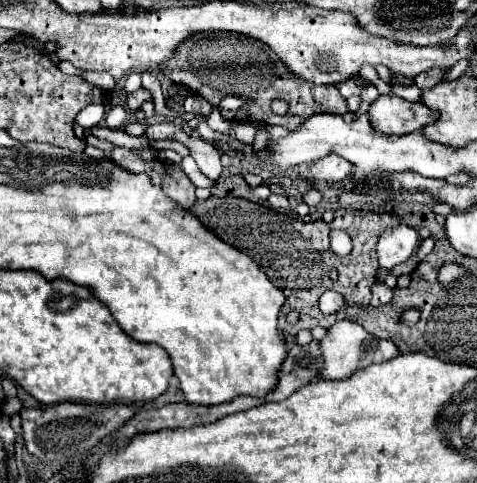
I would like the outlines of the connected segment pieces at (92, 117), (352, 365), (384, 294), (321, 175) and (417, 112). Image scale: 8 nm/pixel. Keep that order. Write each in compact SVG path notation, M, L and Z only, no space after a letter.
M88 105L84 107L80 113L78 113L78 119L76 123L90 129L90 127L96 127L104 121L104 115L106 115L106 107L104 105Z
M340 319L328 329L326 337L320 341L320 351L322 351L322 363L324 363L320 371L322 379L344 379L358 369L366 369L368 365L374 365L374 363L384 363L398 355L398 349L394 347L394 343L390 343L388 339L378 339L370 335L366 329L362 329L362 325L350 319Z
M378 281L378 283L372 287L372 305L378 307L378 305L390 303L390 301L392 301L392 295L394 295L394 291L392 291L390 287L386 287L384 283Z
M328 155L312 165L312 177L326 183L340 183L352 173L352 169L354 165L350 165L350 161L346 161L344 157Z
M394 93L380 95L368 107L368 121L372 129L386 135L408 135L434 123L438 113L422 103L406 101Z

